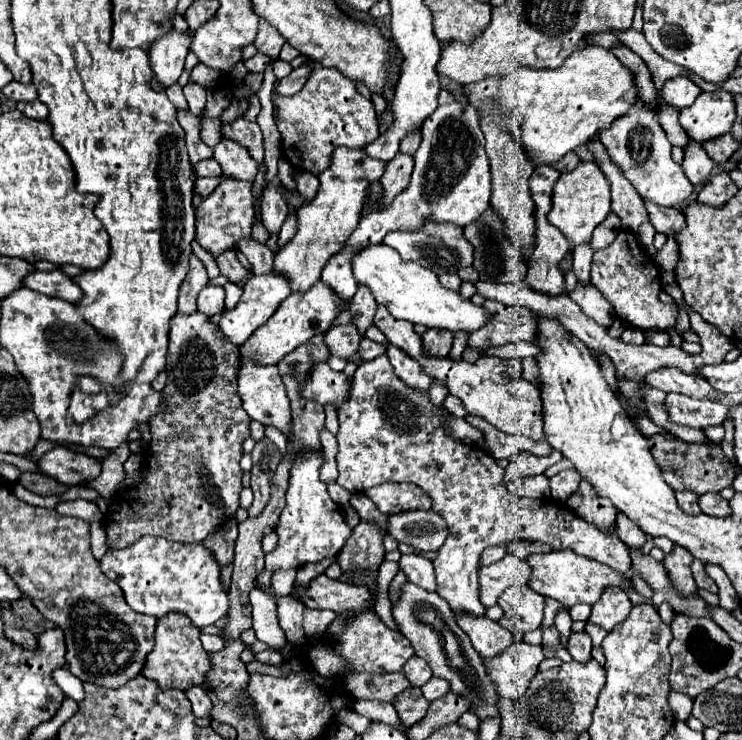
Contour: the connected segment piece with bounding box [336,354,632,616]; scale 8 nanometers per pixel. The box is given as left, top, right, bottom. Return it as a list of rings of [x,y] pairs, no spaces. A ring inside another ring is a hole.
[[[382,354],[370,362],[362,362],[354,374],[354,392],[352,402],[338,412],[340,418],[340,432],[338,432],[338,484],[350,492],[364,492],[372,486],[384,482],[414,482],[422,486],[432,498],[432,510],[438,512],[448,526],[448,538],[438,550],[438,558],[434,560],[436,570],[436,592],[450,604],[454,614],[468,614],[468,616],[482,616],[486,608],[478,600],[478,558],[484,548],[506,544],[512,540],[528,540],[528,542],[542,542],[548,544],[552,550],[572,548],[576,554],[602,562],[622,574],[632,568],[632,558],[628,546],[618,538],[616,524],[610,530],[602,530],[596,524],[586,522],[584,518],[570,512],[562,502],[552,500],[524,500],[516,498],[508,492],[502,480],[502,468],[494,462],[488,452],[476,452],[472,446],[460,444],[448,438],[442,430],[444,416],[430,404],[428,396],[416,394],[416,390],[408,390],[404,386],[388,362],[388,356]]]

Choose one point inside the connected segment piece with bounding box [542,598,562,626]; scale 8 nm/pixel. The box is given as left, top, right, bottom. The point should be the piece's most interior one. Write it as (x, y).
(550, 608)

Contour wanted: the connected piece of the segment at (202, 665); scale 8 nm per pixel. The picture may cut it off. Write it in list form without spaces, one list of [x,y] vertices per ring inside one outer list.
[[[170,612],[170,614],[158,618],[156,634],[154,634],[156,644],[146,658],[142,674],[146,678],[156,680],[160,688],[186,690],[194,684],[204,684],[208,666],[210,666],[210,658],[208,658],[208,652],[202,648],[198,636],[200,636],[200,630],[196,626],[192,626],[192,622],[188,622],[188,618],[184,618],[184,614]]]

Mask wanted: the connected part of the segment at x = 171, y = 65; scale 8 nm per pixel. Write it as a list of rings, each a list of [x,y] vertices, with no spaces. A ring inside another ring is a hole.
[[[168,32],[166,36],[158,38],[152,44],[150,50],[150,68],[154,72],[154,78],[164,86],[172,86],[180,74],[182,74],[182,66],[184,66],[184,58],[190,50],[190,38],[184,32]]]

